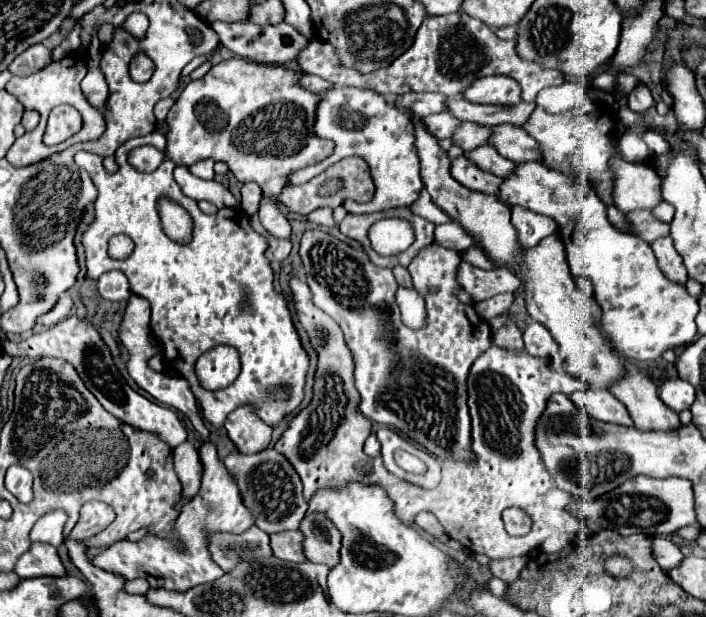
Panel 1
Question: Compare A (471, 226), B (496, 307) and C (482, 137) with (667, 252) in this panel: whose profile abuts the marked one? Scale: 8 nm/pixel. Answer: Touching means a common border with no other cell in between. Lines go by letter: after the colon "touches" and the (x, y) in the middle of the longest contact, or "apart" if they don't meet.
A: apart
B: apart
C: apart

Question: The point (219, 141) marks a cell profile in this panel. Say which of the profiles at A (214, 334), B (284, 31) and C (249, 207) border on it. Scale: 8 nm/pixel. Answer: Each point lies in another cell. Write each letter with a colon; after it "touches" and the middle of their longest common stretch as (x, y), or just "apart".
A: touches (153, 147)
B: touches (258, 61)
C: touches (259, 189)

